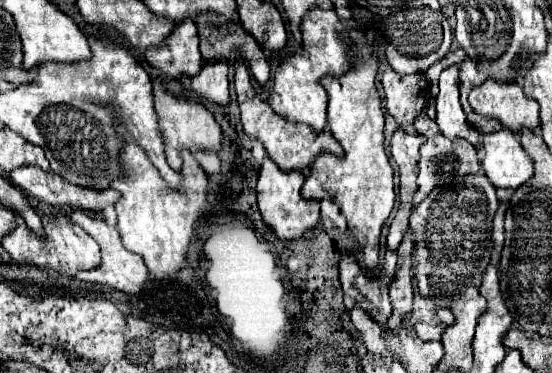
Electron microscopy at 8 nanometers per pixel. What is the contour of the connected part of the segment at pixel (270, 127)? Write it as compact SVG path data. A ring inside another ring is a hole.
M242 59L236 61L236 73L234 73L234 89L236 89L236 97L238 97L238 105L240 105L240 115L242 115L242 125L246 135L258 139L264 143L268 155L282 167L282 169L300 169L306 171L318 153L322 151L330 151L338 157L342 157L342 147L340 143L334 139L334 135L330 131L320 131L316 133L312 127L304 125L304 123L292 123L288 119L282 119L280 115L276 115L270 107L270 103L266 101L266 95L254 85L246 65Z

